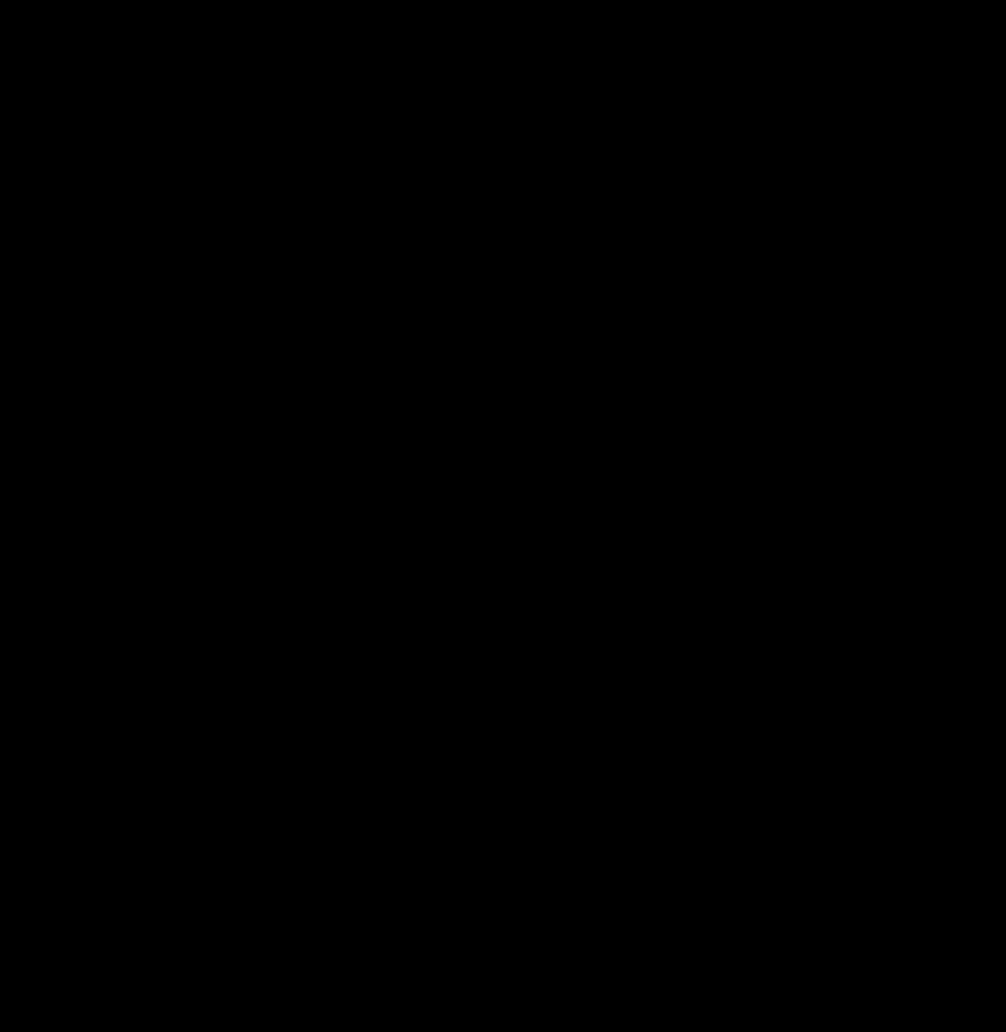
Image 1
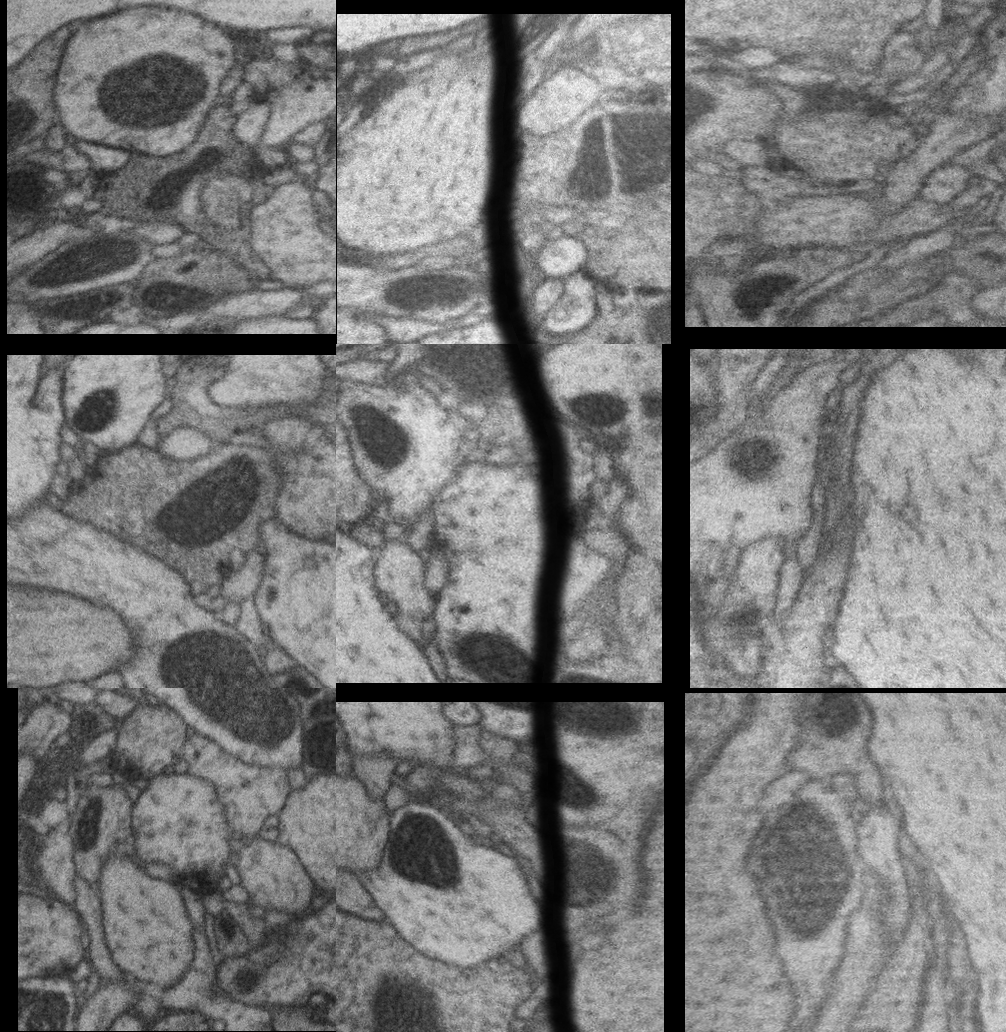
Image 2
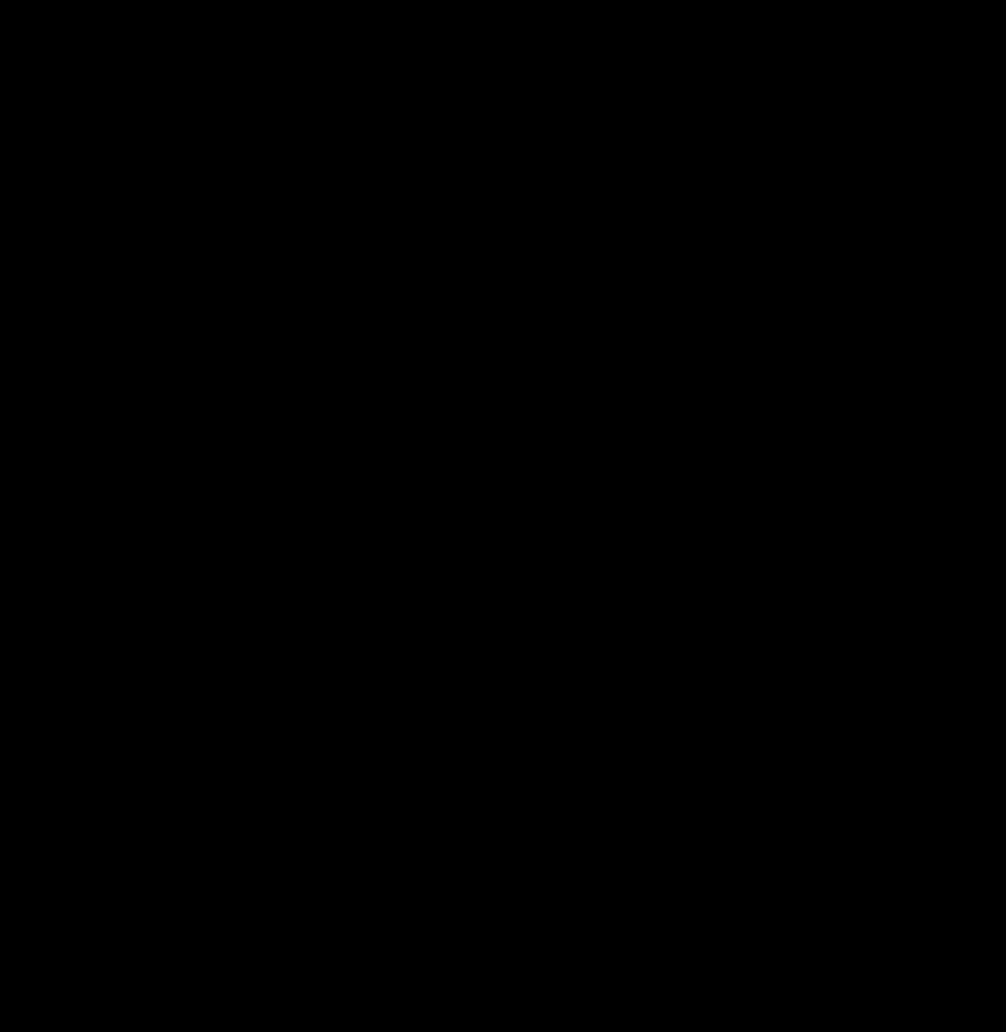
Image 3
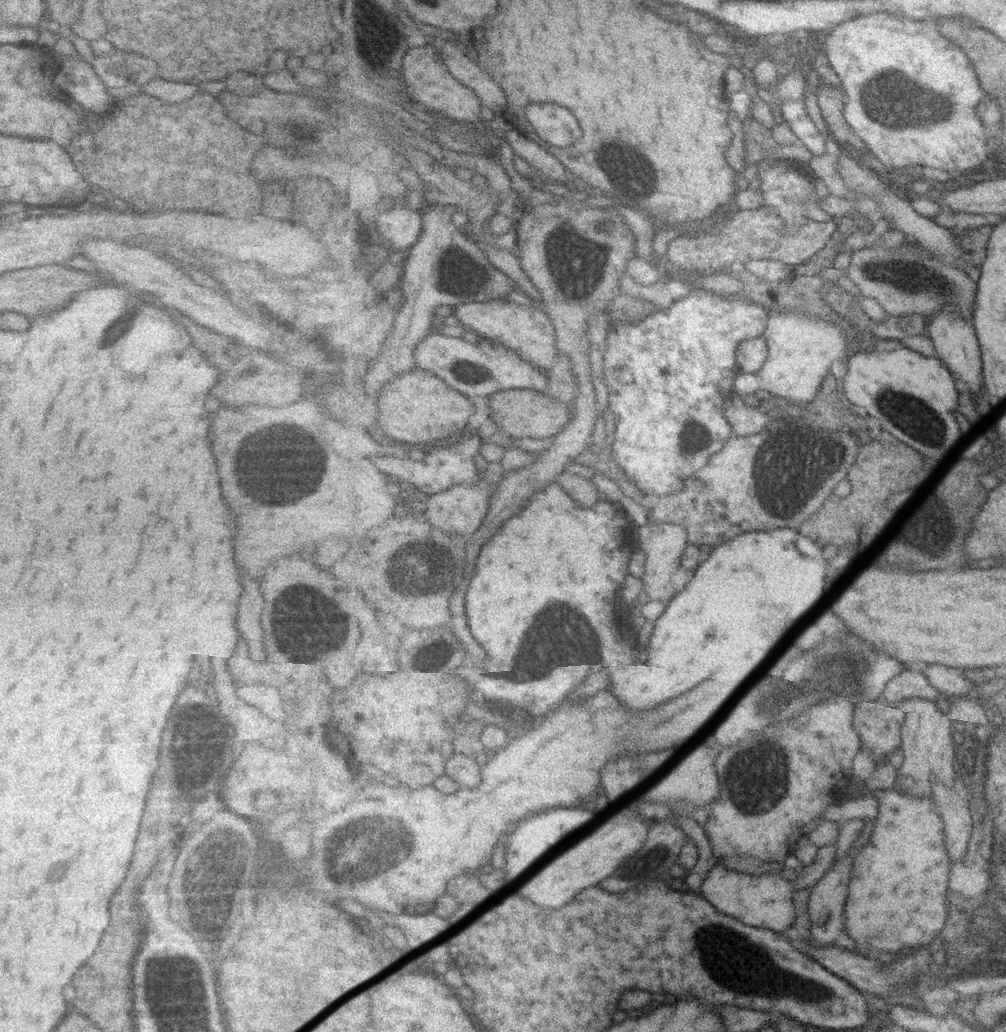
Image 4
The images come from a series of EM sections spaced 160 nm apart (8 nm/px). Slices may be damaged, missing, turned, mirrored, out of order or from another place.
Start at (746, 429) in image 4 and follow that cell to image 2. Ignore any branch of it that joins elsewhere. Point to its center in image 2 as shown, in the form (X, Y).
(288, 432)

